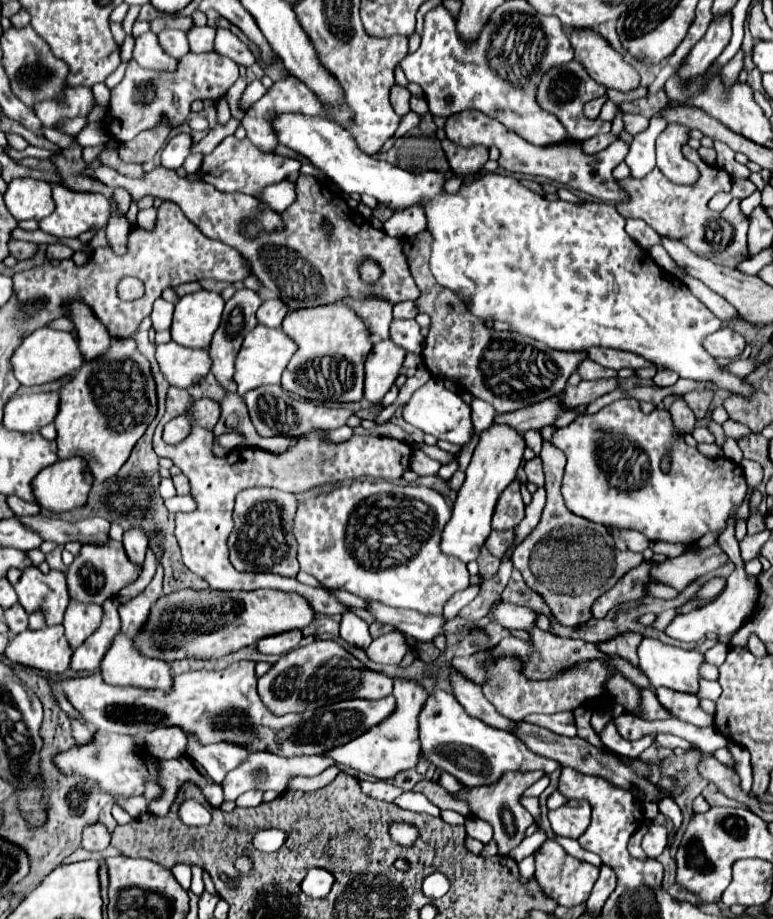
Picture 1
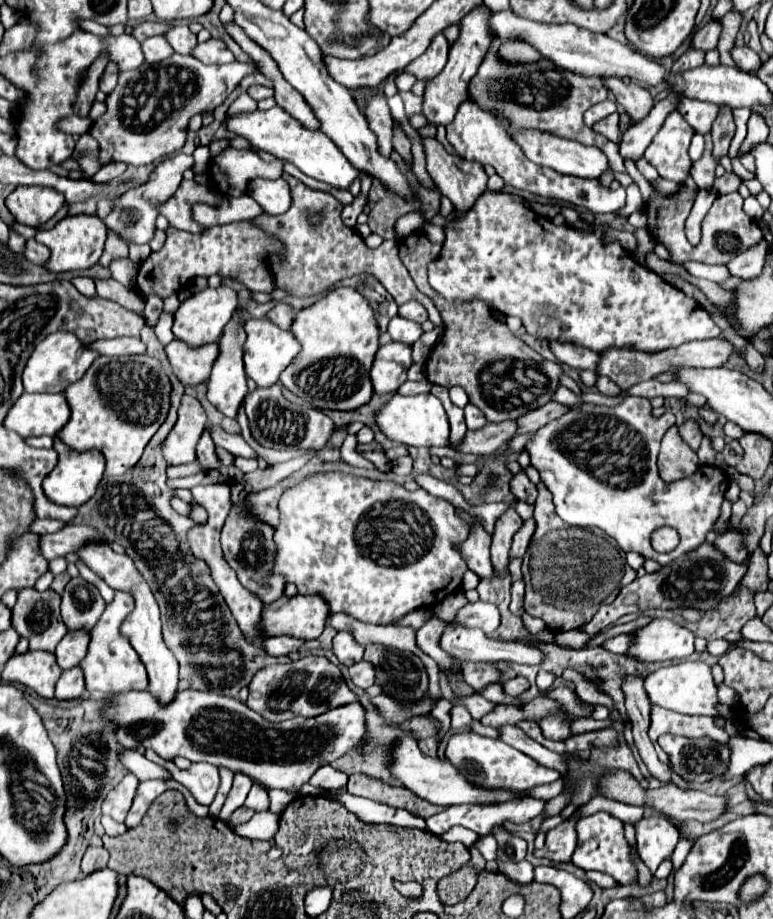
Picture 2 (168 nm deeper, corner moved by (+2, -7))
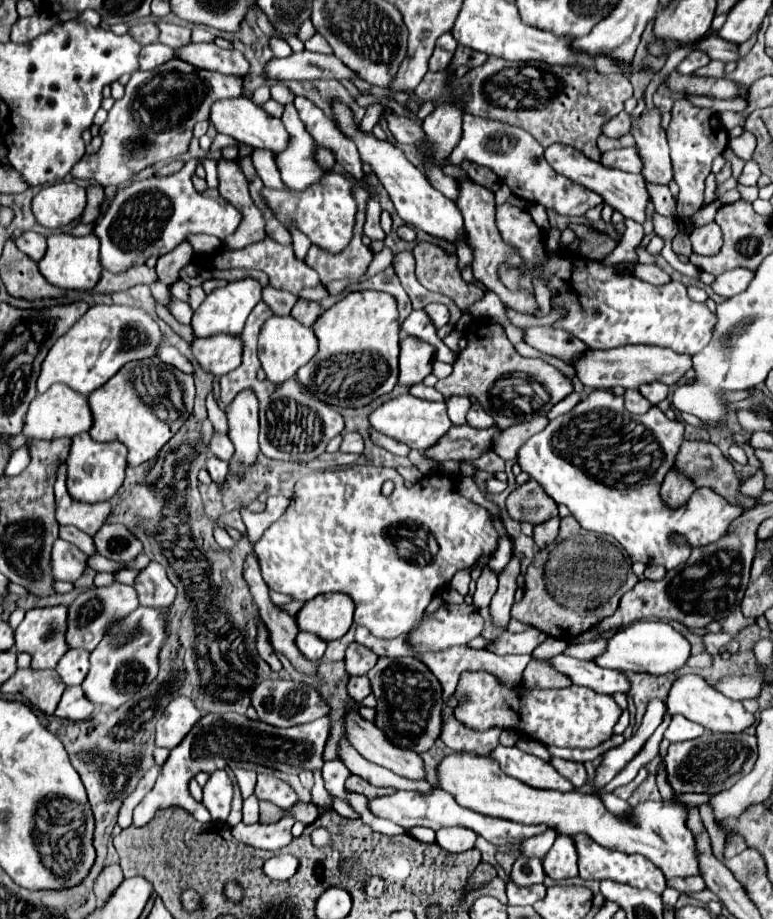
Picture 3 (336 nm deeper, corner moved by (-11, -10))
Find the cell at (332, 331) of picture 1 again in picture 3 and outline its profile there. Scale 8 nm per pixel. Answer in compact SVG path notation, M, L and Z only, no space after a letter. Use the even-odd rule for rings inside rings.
M351 291L331 309L323 311L313 325L319 339L317 355L297 371L297 381L309 389L313 397L333 407L365 407L381 395L387 395L397 385L399 357L399 321L395 297L381 291Z

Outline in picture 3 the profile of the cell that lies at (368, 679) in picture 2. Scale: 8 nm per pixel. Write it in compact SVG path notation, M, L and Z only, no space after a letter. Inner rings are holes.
M367 675L351 677L349 685L347 685L347 691L349 691L349 695L355 701L363 701L367 695L371 695L371 681L369 681L369 677Z

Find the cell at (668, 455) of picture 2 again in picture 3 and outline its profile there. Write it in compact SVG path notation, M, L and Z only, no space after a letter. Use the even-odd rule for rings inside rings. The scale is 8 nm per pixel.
M673 467L673 469L667 473L667 477L665 477L663 485L661 485L661 497L663 497L671 507L679 507L683 501L687 501L687 499L691 497L691 493L693 493L695 489L697 489L695 483L693 483L689 477L685 477L683 473L679 473L677 467Z

